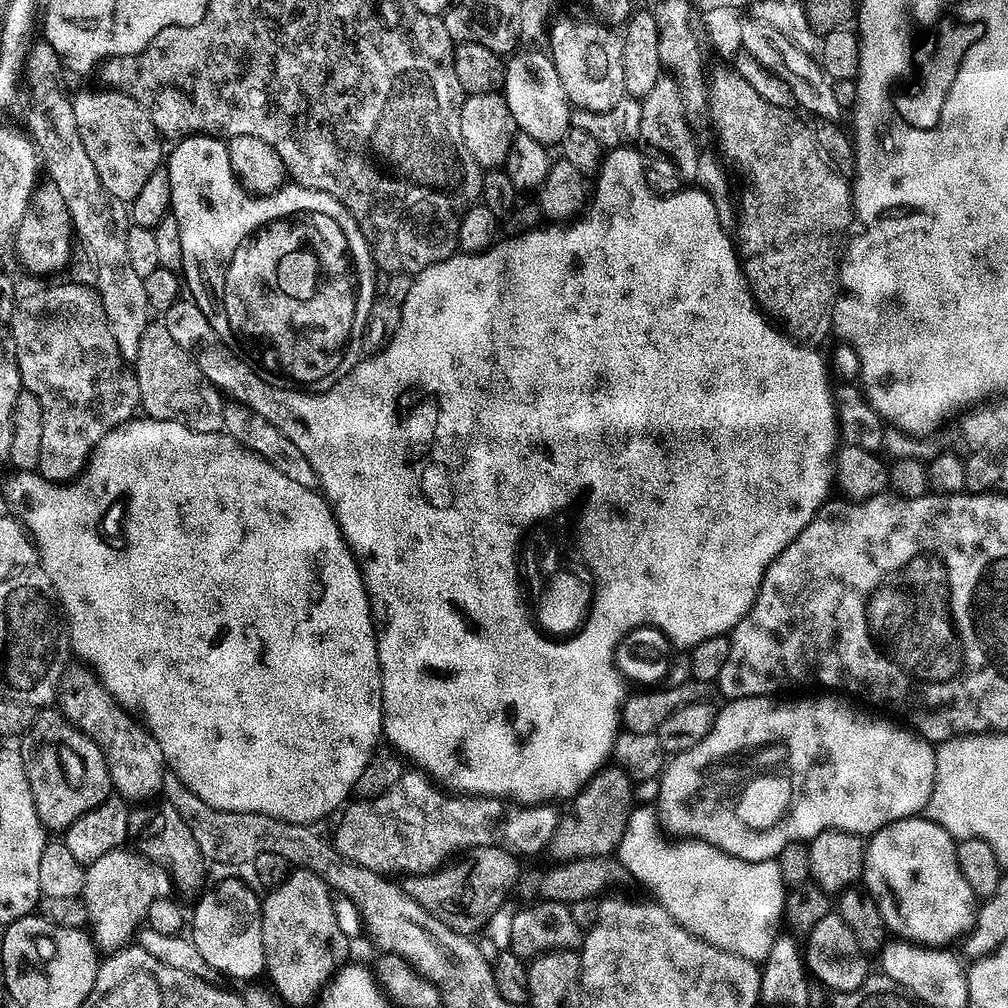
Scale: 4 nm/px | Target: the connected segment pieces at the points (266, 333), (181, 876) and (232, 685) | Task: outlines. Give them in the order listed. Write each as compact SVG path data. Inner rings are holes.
M186 136L175 141L172 153L167 153L166 167L170 174L170 214L178 218L178 230L182 234L182 280L187 295L206 314L210 326L228 343L233 352L244 357L257 372L281 386L295 386L301 390L313 386L337 384L342 377L362 358L365 351L364 331L372 301L377 299L376 276L378 269L372 262L372 252L366 238L354 222L352 215L330 194L313 188L302 188L295 182L285 183L283 188L269 196L253 196L237 182L230 166L228 145L218 136Z
M148 802L143 806L133 807L128 814L128 840L131 847L141 856L145 856L163 872L168 873L171 887L176 892L180 891L181 897L196 898L205 891L204 855L202 850L198 850L198 842L194 842L194 834L190 834L190 826L182 822L182 817L178 814L178 810L174 810L174 806L166 802Z
M153 416L126 420L123 424L117 425L116 428L110 429L96 443L83 471L67 482L49 482L45 476L40 475L39 471L36 470L30 472L16 470L11 474L13 476L4 484L4 500L13 508L9 509L14 513L16 519L21 524L27 526L27 529L34 537L39 567L43 568L44 573L50 578L52 591L57 601L62 605L62 612L66 617L71 651L75 655L76 652L80 655L77 657L95 672L96 677L102 682L102 686L106 686L106 690L110 690L110 694L115 700L126 711L139 718L144 727L152 733L152 737L156 739L158 746L162 746L164 763L171 775L177 776L186 787L194 790L194 794L198 794L198 798L202 798L202 802L206 802L206 806L214 806L214 810L270 814L270 818L278 818L288 824L315 825L317 823L315 820L320 820L323 816L330 815L332 811L335 813L349 799L347 796L351 797L353 795L358 778L362 778L362 770L366 770L366 766L372 760L374 753L381 747L379 744L382 744L382 733L384 731L384 719L382 718L382 674L380 673L380 663L378 662L376 626L372 623L372 611L370 610L370 602L368 601L360 567L356 565L356 560L353 558L350 549L348 549L348 544L344 541L344 535L334 518L332 508L316 488L307 488L299 482L294 482L291 478L286 478L286 474L282 474L282 470L276 470L274 466L270 466L268 460L263 460L256 452L251 452L243 444L239 444L233 436L224 432L195 432L190 430L190 426L186 426L177 420L156 420ZM123 496L128 499L128 509L124 512L124 545L121 548L115 548L114 545L107 544L100 537L100 519L107 514L108 507L115 500L122 499Z

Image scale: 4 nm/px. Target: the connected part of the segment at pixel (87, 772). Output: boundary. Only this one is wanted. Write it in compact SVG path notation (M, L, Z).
M45 706L37 711L30 730L18 740L22 762L26 762L26 778L30 778L30 790L34 794L34 810L38 812L42 826L52 834L63 833L65 828L78 822L78 818L82 818L82 814L86 814L90 810L94 810L94 806L106 802L114 792L110 770L106 766L106 758L102 754L102 750L88 736L81 735L79 737L79 756L75 746L68 741L68 736L75 737L76 735L76 728L64 717L63 712L55 707Z

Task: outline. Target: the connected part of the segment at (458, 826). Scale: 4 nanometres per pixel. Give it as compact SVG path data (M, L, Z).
M419 770L405 771L398 782L378 794L378 798L357 799L355 803L349 803L339 813L340 825L336 828L336 836L334 835L336 849L346 858L350 858L350 862L358 862L358 866L366 866L366 870L374 870L389 878L424 876L427 872L445 867L457 854L482 846L496 844L499 848L515 852L521 857L532 856L540 851L543 853L552 841L558 819L555 807L546 804L517 804L510 800L499 800L497 796L463 797L449 794Z

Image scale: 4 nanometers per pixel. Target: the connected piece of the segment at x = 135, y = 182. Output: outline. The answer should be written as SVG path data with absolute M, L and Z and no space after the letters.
M103 91L80 92L72 96L74 122L78 126L78 138L82 138L82 146L86 146L86 154L102 186L106 186L114 198L130 202L138 198L150 174L162 166L162 137L154 122L150 122L146 110L142 110L134 98L125 92Z

